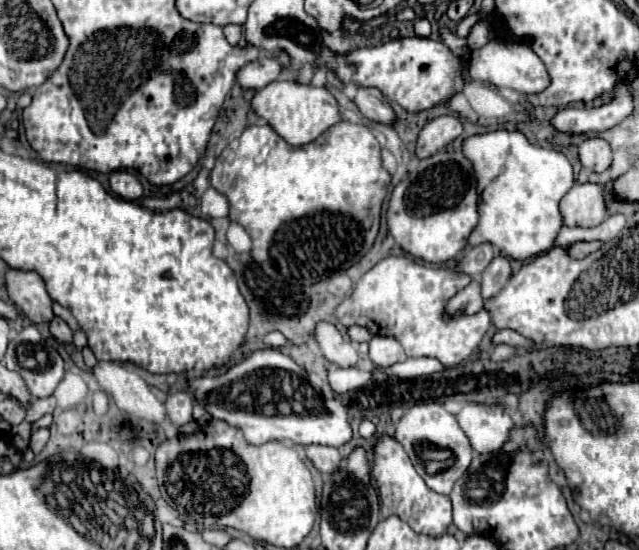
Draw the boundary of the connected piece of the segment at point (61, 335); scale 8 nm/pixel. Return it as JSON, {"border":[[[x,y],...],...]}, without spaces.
{"border":[[[53,318],[53,320],[49,322],[49,330],[51,330],[51,334],[53,334],[59,342],[71,344],[71,328],[69,328],[61,318]]]}

